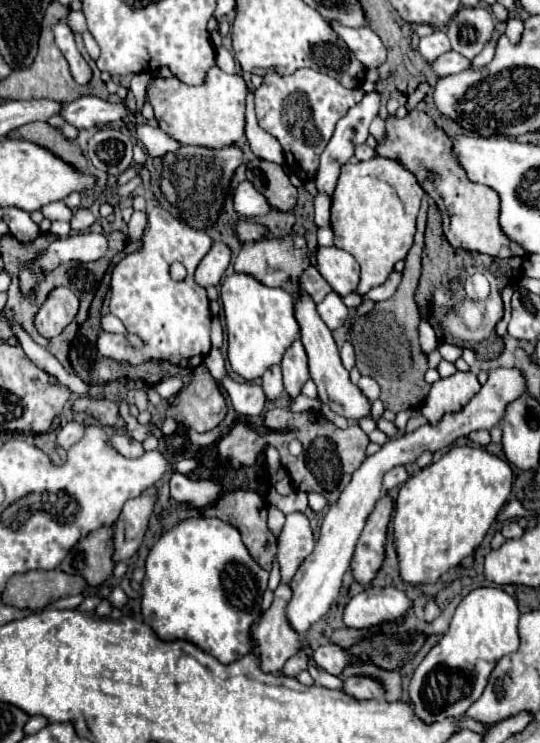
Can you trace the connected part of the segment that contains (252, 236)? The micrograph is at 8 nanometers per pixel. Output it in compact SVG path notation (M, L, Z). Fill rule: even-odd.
M243 221L243 223L237 223L235 233L237 233L237 237L239 237L241 241L249 241L249 243L251 243L251 241L261 239L261 237L267 233L267 229L261 227L261 225L253 225L253 223L249 223L249 221Z

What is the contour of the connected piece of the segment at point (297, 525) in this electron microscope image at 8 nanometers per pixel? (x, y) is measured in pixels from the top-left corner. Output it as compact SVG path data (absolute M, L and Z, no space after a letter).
M289 513L279 533L277 561L281 567L281 583L289 583L303 559L313 551L313 533L303 513Z

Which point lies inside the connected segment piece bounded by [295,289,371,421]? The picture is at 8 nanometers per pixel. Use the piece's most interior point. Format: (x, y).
(335, 388)

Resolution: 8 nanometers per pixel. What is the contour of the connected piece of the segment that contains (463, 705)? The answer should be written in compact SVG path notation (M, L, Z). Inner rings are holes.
M499 587L473 589L459 603L447 633L427 653L411 679L409 701L415 705L415 715L427 723L463 715L481 697L497 661L519 647L519 617L513 595Z

